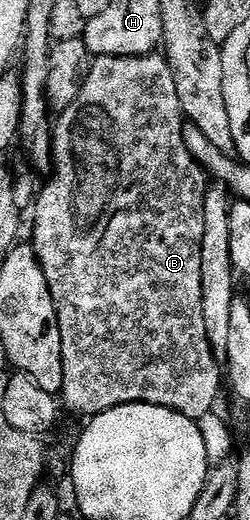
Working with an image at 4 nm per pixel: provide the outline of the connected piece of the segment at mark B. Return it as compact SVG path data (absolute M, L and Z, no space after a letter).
M151 53L132 57L99 55L90 64L80 97L57 116L53 126L54 158L52 174L46 188L39 190L34 207L34 239L32 246L48 277L48 289L56 305L62 360L64 361L64 385L60 392L61 402L78 415L93 417L108 409L123 407L129 403L147 403L167 407L195 421L215 410L218 390L224 387L224 371L216 361L208 345L208 333L204 333L204 309L200 285L200 249L204 241L204 201L208 176L195 161L186 144L184 116L180 97L176 93L176 81L172 77L170 62L165 54Z

